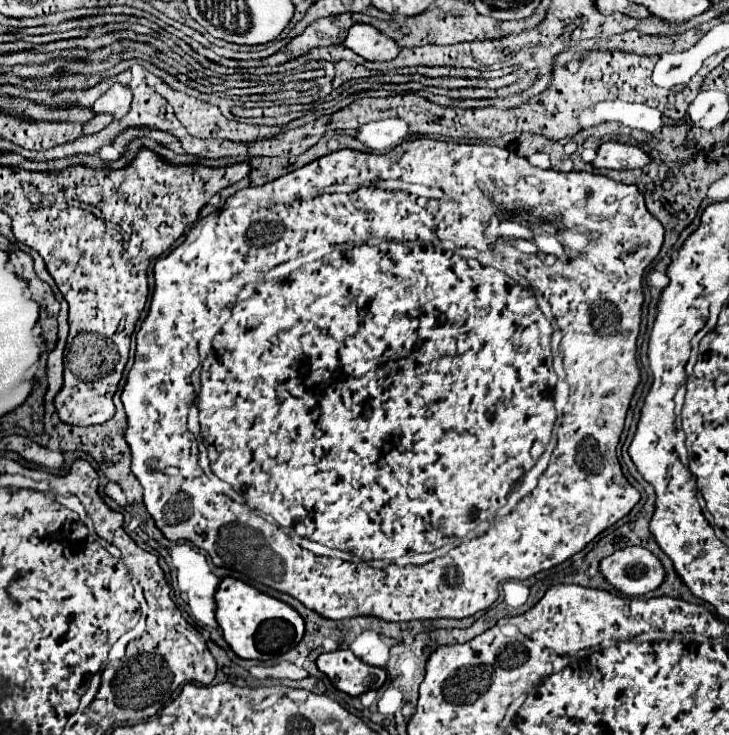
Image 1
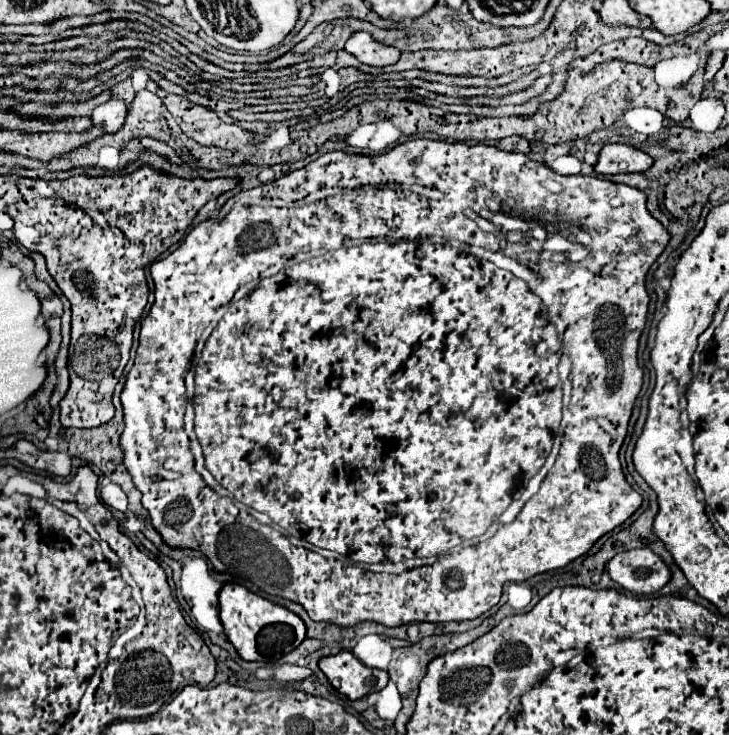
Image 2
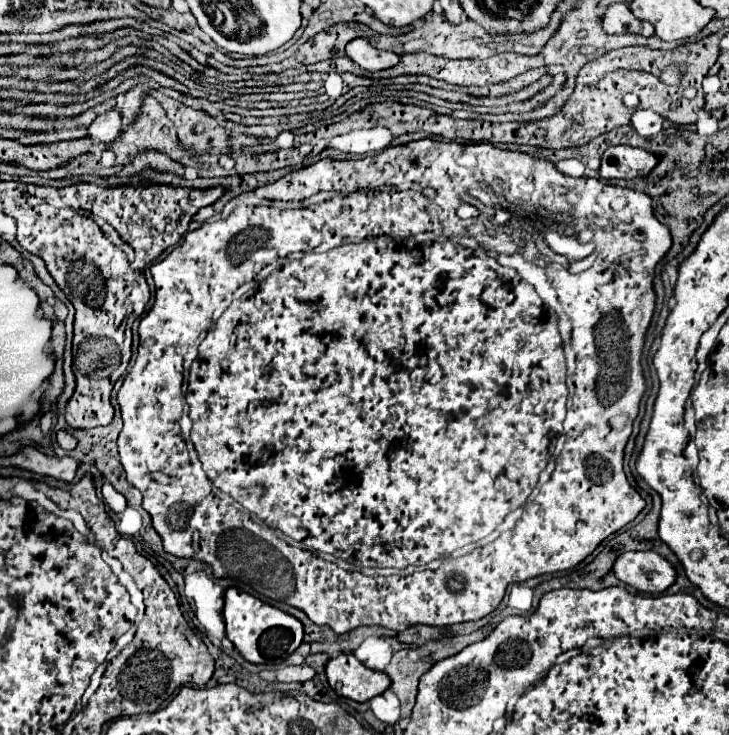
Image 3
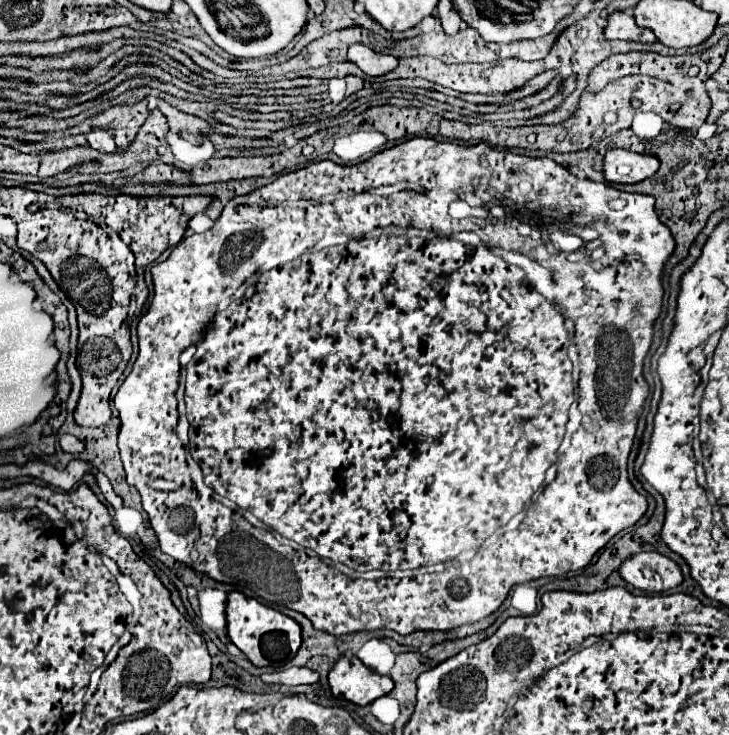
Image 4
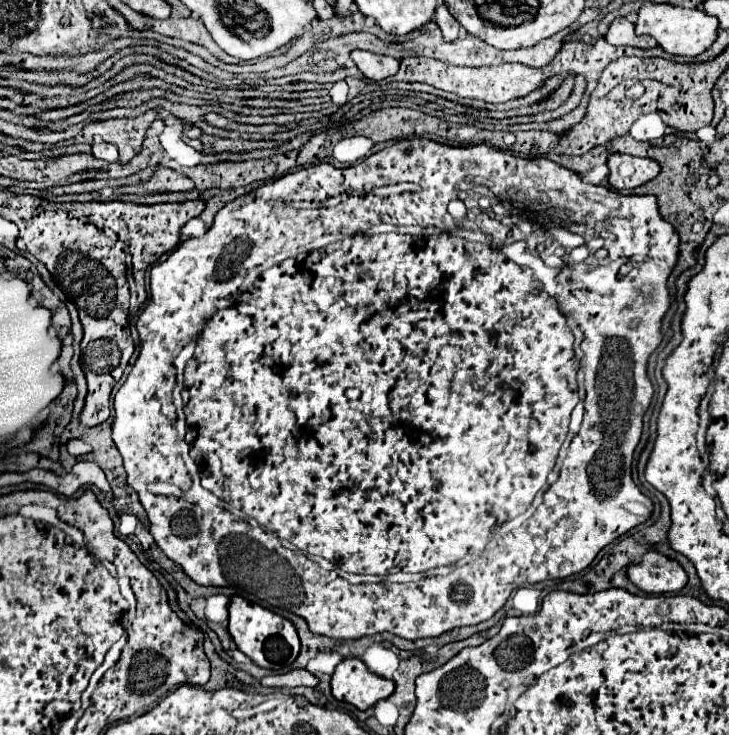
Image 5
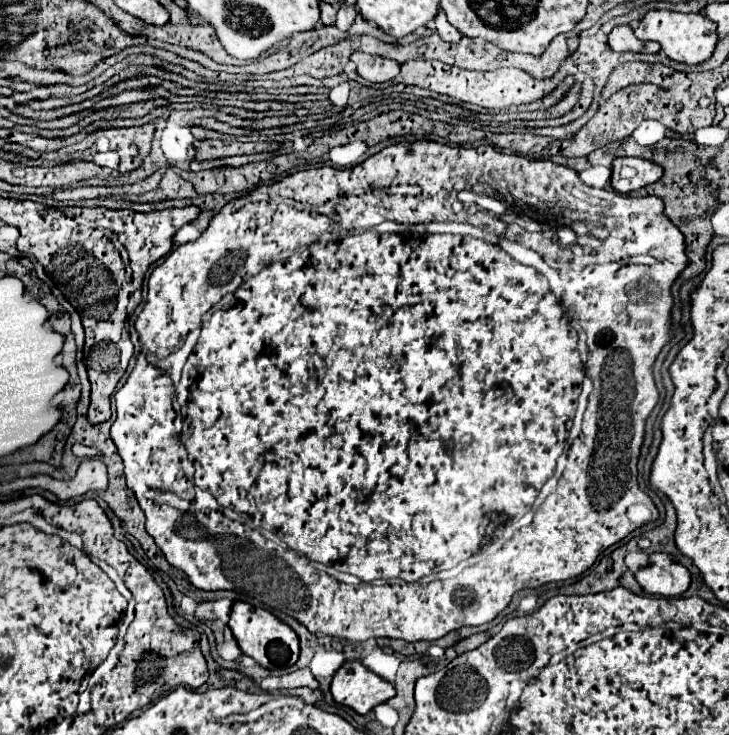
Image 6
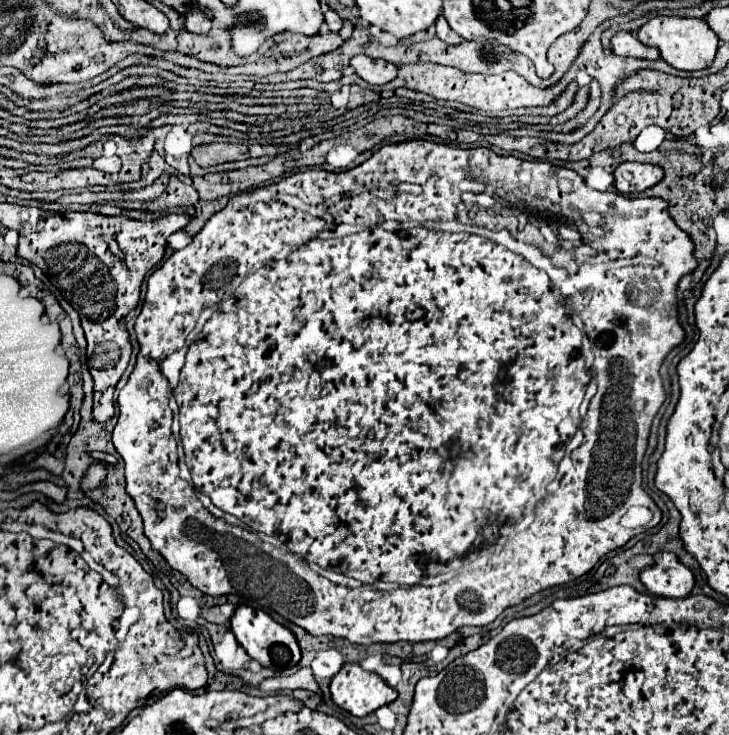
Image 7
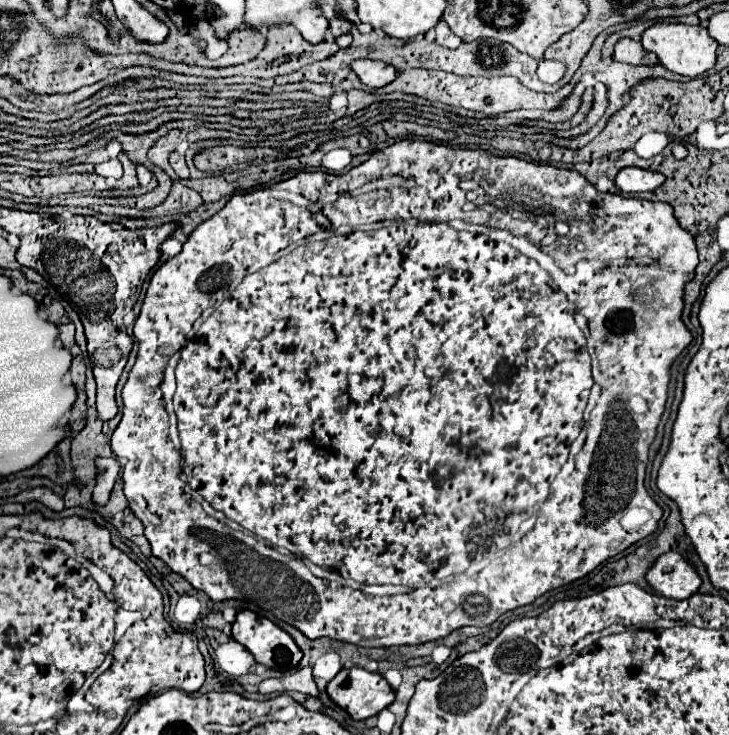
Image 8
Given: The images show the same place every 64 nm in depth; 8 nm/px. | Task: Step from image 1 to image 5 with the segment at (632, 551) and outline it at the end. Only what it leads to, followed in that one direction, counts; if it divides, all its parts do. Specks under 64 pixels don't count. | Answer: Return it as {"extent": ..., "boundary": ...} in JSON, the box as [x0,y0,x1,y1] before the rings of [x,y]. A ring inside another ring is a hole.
{"extent":[628,552,688,594],"boundary":[[[646,552],[640,564],[628,566],[628,578],[648,594],[672,594],[688,582],[684,568],[660,552]]]}

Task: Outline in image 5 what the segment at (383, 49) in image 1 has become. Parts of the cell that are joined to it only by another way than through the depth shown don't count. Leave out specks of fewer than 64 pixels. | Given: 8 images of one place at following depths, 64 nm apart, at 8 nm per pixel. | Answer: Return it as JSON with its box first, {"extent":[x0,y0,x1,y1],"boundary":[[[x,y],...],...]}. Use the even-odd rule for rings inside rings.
{"extent":[350,50,400,82],"boundary":[[[354,50],[350,54],[350,58],[358,66],[358,70],[372,82],[394,76],[400,68],[398,60],[392,60],[392,58],[380,56],[380,54],[372,54],[372,52],[366,52],[366,50]]]}

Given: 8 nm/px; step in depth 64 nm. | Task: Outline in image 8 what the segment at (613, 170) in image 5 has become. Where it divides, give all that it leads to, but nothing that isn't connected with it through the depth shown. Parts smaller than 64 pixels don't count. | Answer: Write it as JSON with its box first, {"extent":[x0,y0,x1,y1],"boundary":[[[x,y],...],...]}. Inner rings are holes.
{"extent":[616,168,664,194],"boundary":[[[624,168],[616,176],[616,186],[624,194],[636,194],[636,192],[652,192],[664,184],[664,176],[652,170],[642,168]]]}

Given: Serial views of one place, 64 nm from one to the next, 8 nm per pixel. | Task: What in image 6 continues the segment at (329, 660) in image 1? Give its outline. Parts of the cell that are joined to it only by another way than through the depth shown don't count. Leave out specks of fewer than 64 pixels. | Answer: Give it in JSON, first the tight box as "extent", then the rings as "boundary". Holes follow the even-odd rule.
{"extent":[332,660,396,714],"boundary":[[[358,660],[344,662],[332,678],[332,696],[338,704],[352,708],[358,714],[368,714],[382,702],[396,696],[390,682],[382,680]]]}

